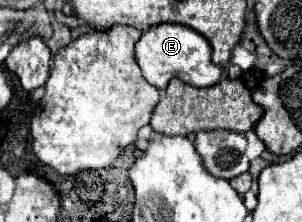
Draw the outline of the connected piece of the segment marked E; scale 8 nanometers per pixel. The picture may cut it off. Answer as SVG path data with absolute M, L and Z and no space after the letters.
M161 23L157 27L149 27L147 31L143 31L141 41L135 47L135 55L143 77L157 89L165 89L173 77L193 87L211 87L223 73L223 67L211 61L211 45L207 43L207 39L185 25Z

